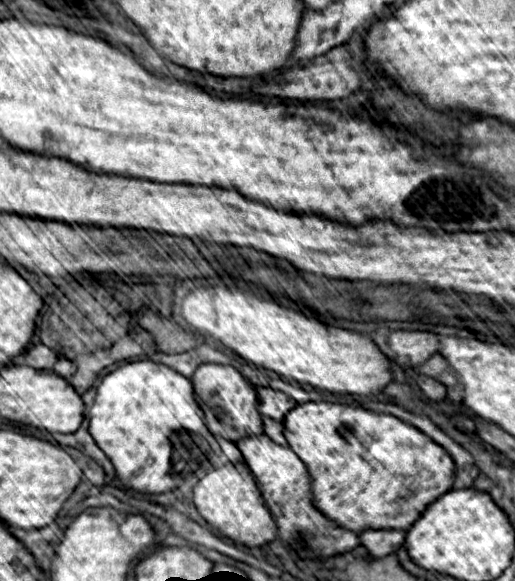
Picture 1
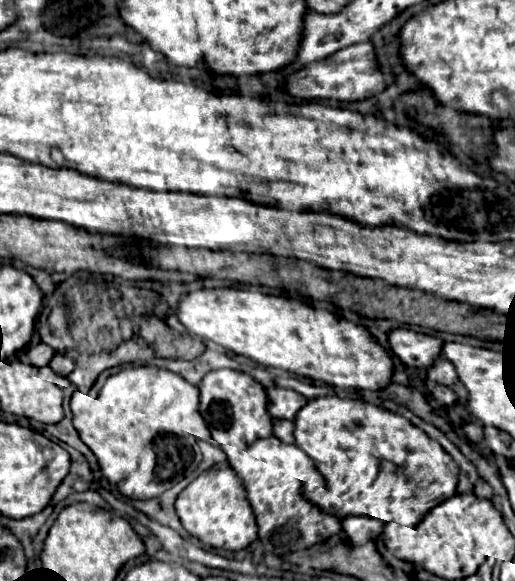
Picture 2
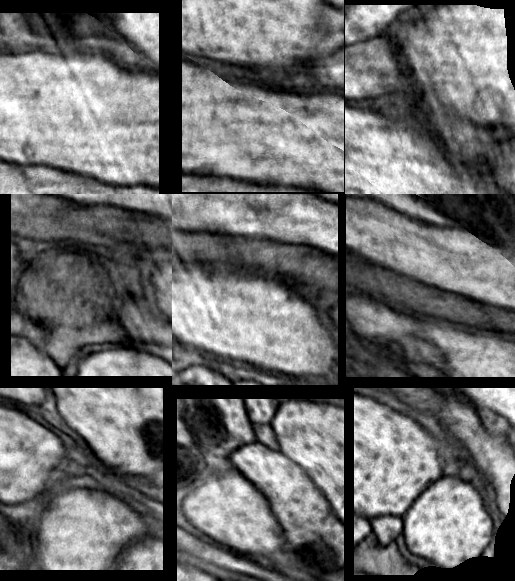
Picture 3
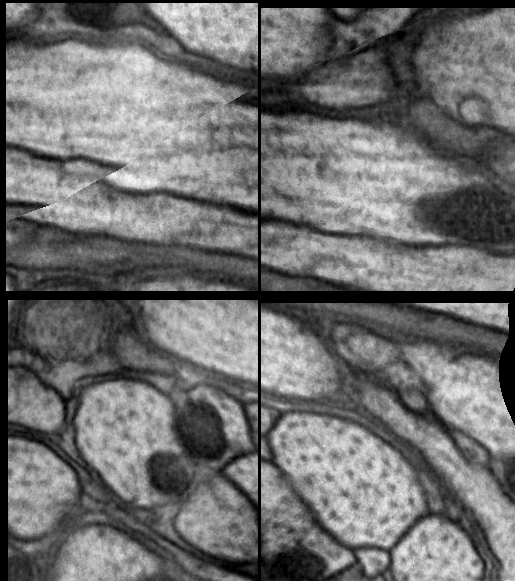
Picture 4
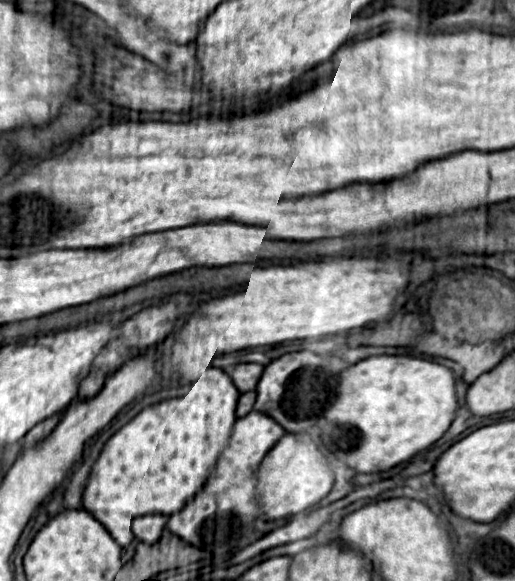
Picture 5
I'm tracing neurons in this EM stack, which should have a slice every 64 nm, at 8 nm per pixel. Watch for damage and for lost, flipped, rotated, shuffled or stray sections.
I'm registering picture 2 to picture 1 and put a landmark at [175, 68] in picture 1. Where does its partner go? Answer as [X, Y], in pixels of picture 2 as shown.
[172, 68]

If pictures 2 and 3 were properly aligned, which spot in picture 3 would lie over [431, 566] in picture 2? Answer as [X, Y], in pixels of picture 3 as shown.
[440, 558]

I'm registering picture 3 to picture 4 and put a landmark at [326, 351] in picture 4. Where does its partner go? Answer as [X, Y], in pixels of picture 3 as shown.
[310, 319]

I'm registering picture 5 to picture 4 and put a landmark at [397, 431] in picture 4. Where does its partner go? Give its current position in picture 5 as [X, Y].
[106, 419]

